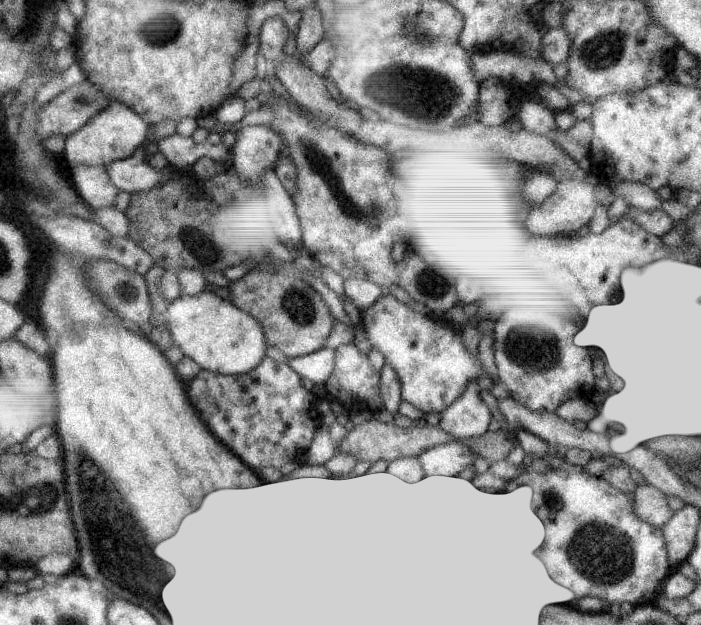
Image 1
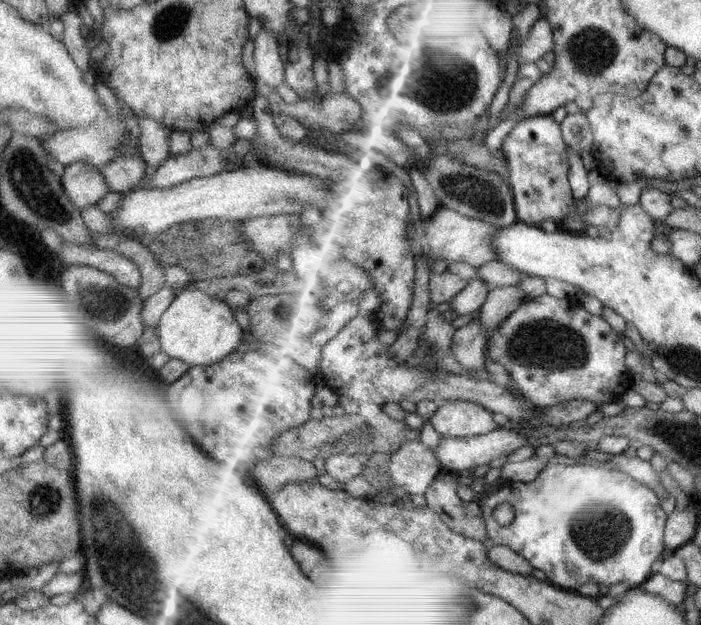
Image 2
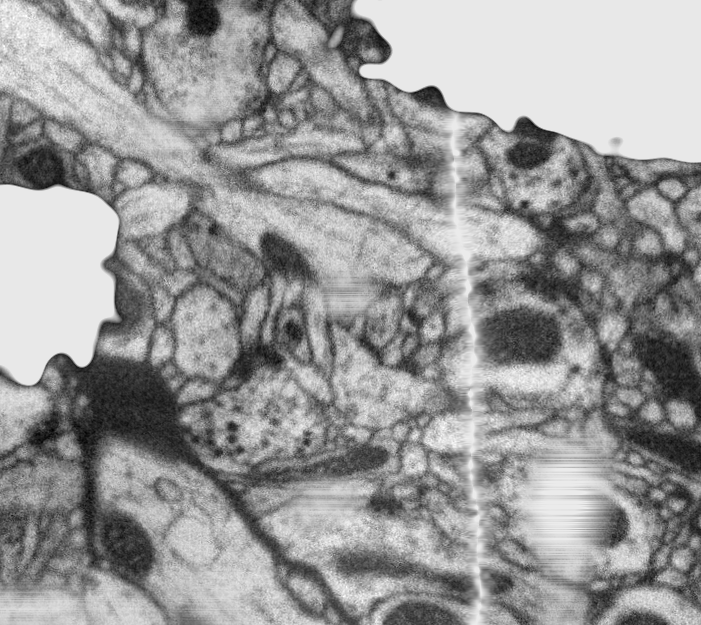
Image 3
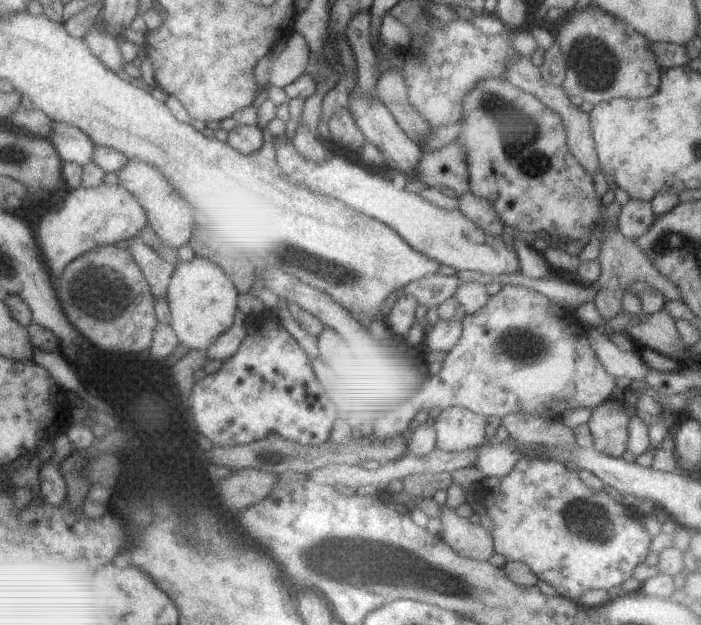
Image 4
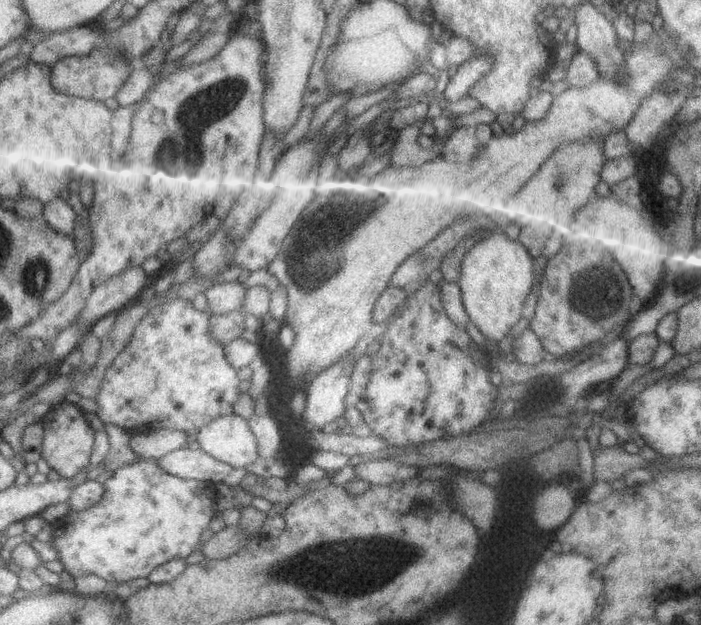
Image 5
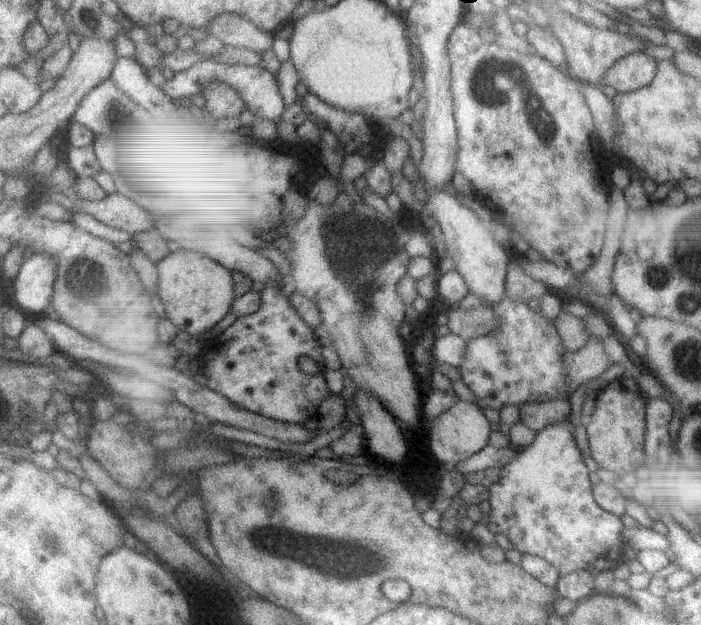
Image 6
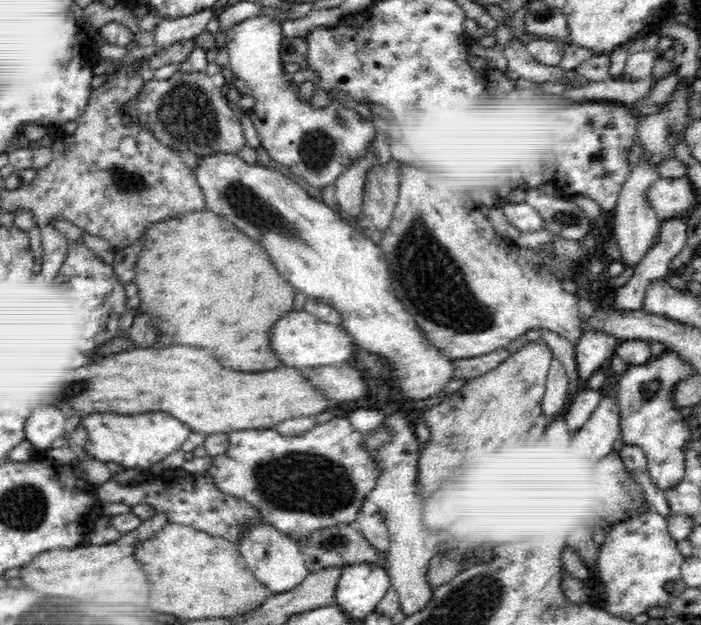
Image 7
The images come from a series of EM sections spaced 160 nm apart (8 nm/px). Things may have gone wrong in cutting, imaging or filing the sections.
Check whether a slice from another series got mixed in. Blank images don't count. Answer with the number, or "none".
7

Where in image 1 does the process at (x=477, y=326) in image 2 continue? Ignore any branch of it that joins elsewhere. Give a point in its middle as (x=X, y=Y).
(x=468, y=417)

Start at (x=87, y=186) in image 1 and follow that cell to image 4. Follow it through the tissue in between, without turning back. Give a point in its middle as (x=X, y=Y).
(x=73, y=145)

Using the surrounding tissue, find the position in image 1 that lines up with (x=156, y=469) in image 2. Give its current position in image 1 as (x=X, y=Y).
(x=165, y=462)

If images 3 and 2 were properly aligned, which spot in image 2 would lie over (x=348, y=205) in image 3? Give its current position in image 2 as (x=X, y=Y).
(x=364, y=200)

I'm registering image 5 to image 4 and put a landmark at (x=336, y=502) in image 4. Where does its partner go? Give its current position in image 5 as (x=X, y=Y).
(x=362, y=506)

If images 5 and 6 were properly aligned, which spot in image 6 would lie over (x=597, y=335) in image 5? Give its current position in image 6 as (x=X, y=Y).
(x=84, y=330)

